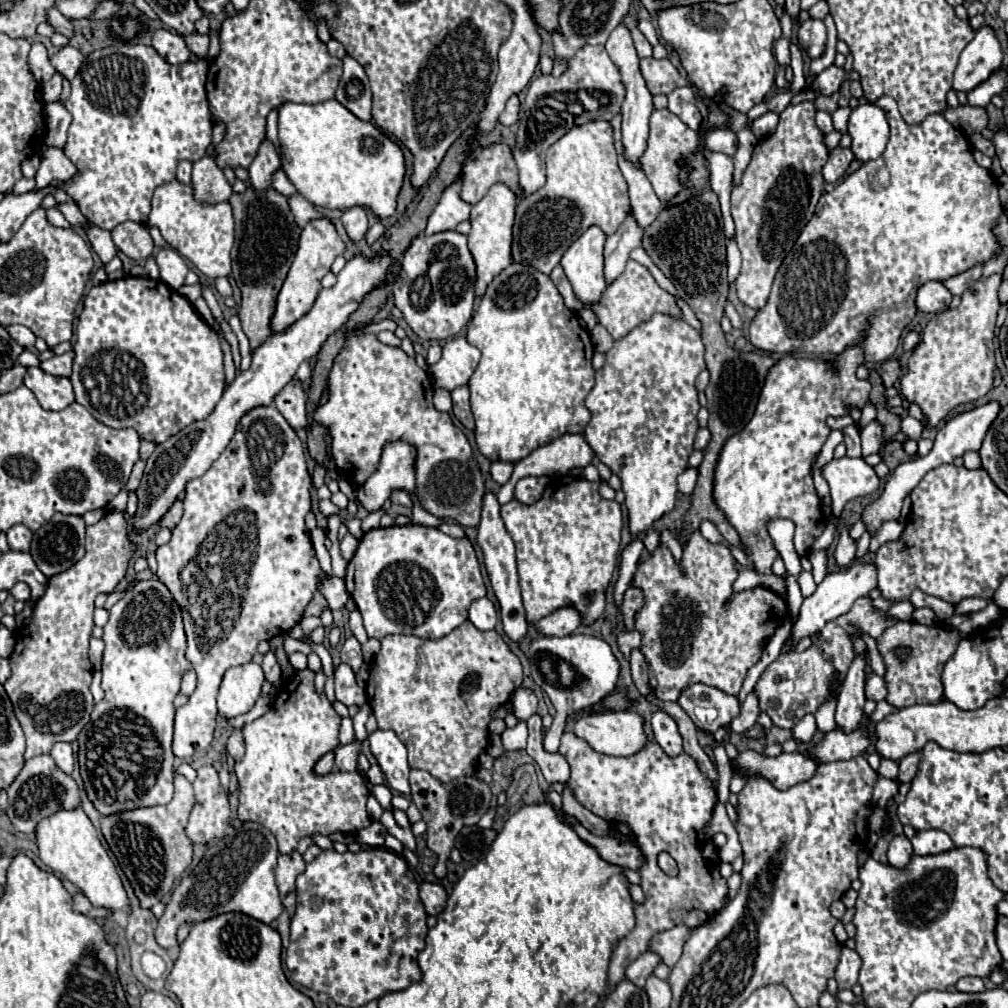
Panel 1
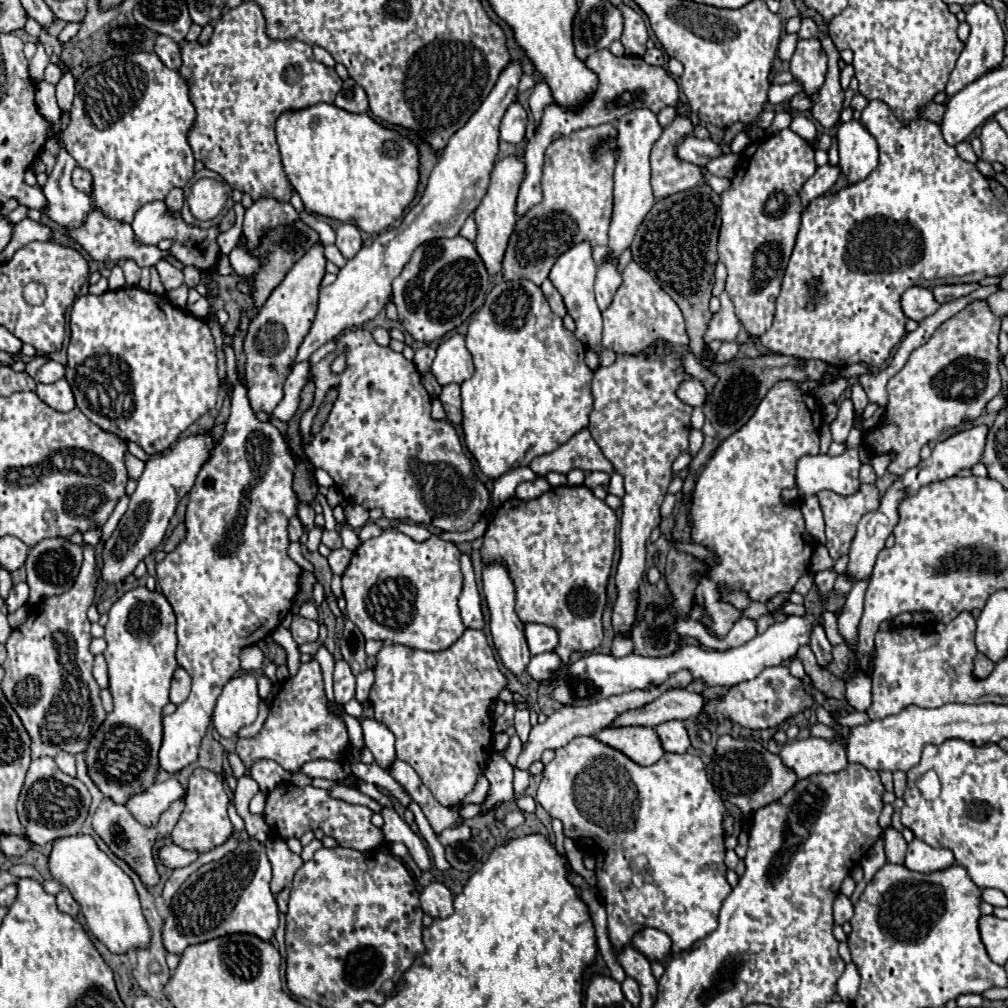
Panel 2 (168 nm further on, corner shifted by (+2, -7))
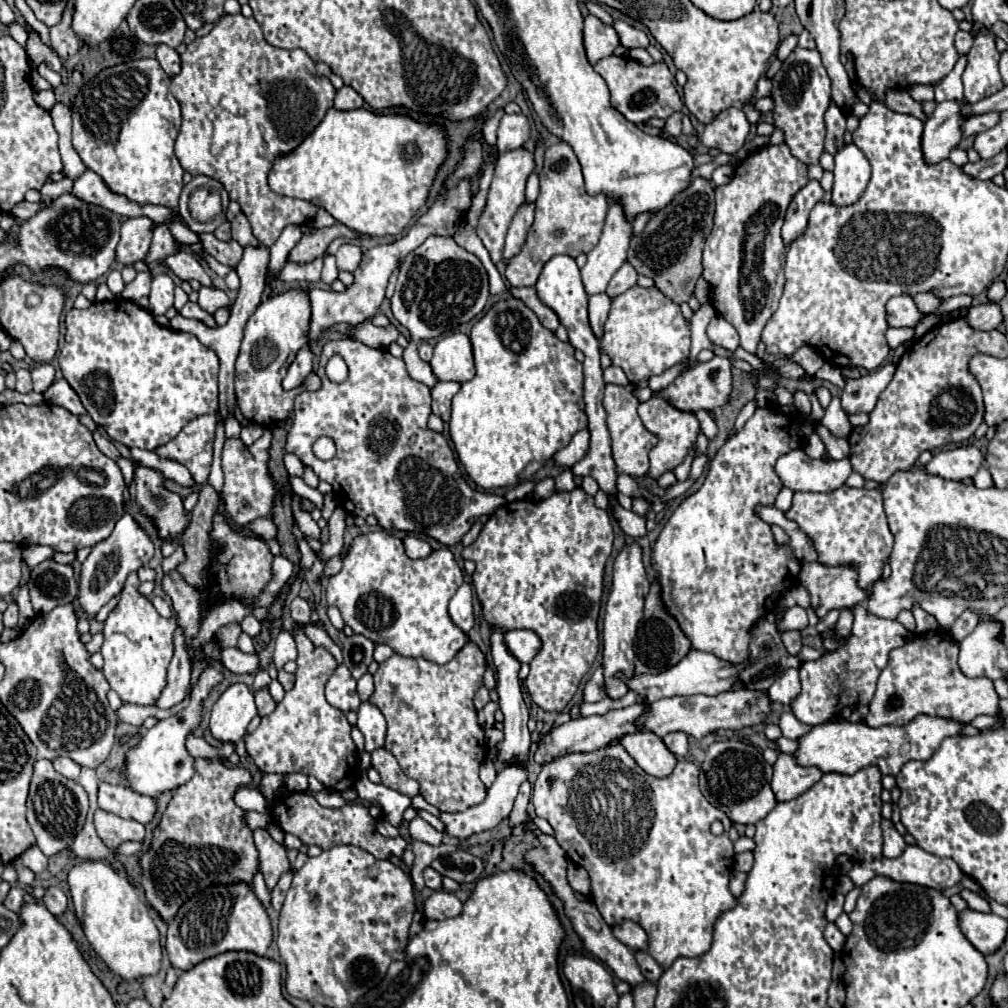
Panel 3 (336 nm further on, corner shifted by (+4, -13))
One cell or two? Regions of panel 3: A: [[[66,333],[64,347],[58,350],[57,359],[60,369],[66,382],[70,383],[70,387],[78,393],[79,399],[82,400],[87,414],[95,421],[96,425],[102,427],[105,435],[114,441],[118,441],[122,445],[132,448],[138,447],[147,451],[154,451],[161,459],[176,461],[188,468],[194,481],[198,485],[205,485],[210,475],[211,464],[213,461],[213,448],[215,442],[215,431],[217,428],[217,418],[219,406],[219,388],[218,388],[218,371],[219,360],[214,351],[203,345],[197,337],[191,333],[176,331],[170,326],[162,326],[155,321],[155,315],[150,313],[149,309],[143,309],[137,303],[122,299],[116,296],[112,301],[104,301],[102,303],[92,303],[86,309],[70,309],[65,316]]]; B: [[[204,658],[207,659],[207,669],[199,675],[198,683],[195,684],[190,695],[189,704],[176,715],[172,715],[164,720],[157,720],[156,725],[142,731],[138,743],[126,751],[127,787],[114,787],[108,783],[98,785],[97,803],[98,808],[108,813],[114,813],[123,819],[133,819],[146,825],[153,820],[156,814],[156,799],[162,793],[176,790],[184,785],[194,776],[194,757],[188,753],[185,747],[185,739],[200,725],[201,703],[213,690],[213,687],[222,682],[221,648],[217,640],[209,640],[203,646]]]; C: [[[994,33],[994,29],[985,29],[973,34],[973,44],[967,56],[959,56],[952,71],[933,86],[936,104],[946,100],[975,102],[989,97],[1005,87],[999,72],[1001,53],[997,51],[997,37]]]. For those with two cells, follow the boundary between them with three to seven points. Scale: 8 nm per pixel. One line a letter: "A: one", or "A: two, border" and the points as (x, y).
A: two, border (215, 415), (213, 413), (204, 413), (192, 418), (168, 442), (158, 445), (153, 450)
B: two, border (127, 787), (141, 794), (151, 796), (155, 800)
C: two, border (967, 56), (960, 77), (962, 94), (966, 99)

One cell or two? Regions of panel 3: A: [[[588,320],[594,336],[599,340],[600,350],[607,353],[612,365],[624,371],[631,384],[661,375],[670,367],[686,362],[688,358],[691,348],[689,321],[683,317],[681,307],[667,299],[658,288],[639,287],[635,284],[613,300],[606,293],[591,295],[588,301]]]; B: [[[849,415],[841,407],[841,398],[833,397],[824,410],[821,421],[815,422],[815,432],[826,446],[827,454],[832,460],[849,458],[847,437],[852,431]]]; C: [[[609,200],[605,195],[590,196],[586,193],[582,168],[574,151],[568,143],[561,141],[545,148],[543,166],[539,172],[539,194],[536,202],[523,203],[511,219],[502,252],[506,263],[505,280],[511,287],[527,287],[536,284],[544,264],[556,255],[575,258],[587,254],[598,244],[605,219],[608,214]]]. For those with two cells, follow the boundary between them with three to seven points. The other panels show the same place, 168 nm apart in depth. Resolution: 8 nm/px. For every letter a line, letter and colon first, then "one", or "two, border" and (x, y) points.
A: two, border (612, 300), (603, 324), (601, 340)
B: two, border (818, 422), (823, 424), (835, 436), (845, 439)
C: two, border (533, 203), (533, 220), (521, 249), (506, 263)

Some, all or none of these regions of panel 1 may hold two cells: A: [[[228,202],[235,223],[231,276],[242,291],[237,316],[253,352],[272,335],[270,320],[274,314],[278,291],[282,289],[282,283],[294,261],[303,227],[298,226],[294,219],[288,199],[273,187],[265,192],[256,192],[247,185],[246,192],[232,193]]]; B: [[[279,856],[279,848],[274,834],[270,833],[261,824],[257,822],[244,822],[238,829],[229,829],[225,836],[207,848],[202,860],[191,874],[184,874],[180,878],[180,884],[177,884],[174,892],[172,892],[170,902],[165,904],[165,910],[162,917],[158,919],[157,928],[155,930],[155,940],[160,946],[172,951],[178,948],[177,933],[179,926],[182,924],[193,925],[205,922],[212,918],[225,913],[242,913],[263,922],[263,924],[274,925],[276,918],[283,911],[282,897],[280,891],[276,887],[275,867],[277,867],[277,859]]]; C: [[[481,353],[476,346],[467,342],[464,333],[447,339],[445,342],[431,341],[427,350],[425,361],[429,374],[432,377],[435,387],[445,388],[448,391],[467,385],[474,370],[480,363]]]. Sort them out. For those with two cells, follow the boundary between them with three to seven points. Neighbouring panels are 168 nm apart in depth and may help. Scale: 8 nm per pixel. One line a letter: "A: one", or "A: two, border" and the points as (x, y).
A: one
B: one
C: two, border (442, 342), (441, 356), (428, 368)

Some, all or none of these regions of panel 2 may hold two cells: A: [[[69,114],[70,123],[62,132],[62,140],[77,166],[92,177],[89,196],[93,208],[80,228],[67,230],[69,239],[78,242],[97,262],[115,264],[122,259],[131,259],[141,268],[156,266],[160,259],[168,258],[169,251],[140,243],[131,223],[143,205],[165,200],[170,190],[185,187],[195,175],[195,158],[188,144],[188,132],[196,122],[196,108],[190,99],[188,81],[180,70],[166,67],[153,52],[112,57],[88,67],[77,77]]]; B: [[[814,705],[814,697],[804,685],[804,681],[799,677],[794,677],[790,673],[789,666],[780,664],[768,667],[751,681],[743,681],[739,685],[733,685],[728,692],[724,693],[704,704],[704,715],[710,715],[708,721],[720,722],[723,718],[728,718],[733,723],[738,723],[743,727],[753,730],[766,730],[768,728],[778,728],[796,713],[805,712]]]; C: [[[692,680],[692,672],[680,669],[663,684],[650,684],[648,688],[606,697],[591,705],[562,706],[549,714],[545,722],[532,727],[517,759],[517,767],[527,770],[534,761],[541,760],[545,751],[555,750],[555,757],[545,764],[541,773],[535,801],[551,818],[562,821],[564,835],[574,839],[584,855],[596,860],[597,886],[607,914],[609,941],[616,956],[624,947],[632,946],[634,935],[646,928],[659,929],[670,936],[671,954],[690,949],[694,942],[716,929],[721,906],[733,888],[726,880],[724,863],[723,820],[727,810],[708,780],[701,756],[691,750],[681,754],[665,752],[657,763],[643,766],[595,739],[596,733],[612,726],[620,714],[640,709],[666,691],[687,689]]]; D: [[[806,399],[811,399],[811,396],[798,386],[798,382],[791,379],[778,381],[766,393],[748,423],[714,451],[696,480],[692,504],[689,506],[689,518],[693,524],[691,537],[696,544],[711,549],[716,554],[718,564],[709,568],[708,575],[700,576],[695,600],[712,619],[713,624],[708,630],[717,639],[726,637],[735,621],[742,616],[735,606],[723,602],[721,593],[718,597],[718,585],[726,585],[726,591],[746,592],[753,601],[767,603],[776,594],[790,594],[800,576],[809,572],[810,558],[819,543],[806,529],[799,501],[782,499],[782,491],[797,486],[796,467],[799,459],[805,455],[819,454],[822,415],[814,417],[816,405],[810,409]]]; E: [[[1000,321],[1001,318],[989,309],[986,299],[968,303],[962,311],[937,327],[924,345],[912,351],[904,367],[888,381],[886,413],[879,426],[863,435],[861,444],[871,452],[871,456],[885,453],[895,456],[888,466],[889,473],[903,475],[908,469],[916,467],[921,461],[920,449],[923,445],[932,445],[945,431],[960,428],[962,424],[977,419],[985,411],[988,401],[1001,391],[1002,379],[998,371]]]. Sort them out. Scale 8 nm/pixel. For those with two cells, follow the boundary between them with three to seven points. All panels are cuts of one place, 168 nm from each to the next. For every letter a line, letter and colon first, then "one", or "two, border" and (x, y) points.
A: two, border (93, 209), (96, 208), (109, 218), (130, 224)
B: one
C: two, border (594, 736), (576, 736), (554, 749)
D: one
E: one

